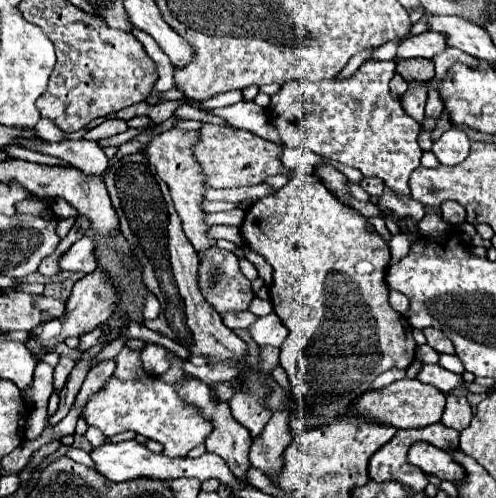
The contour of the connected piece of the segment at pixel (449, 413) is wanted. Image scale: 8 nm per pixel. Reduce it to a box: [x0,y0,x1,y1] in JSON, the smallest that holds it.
[441,393,471,431]

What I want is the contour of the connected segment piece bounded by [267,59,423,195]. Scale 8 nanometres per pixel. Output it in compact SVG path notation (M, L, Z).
M367 59L351 77L333 77L325 81L303 81L295 79L281 85L281 91L271 97L271 103L267 111L273 117L273 123L281 135L281 141L285 145L303 145L305 149L311 149L313 153L319 153L323 157L335 159L343 165L359 169L365 177L379 177L385 181L385 185L395 195L409 195L409 175L415 171L421 163L421 147L417 143L421 125L409 117L401 101L391 95L389 81L395 73L395 61L373 61Z

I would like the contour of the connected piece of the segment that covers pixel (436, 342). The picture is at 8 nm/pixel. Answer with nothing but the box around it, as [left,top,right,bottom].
[423,327,455,353]

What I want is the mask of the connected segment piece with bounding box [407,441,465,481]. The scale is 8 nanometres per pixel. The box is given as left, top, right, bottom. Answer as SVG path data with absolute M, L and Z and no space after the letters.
M419 441L413 443L409 447L407 459L411 465L423 469L425 473L431 473L439 479L447 479L447 481L459 481L463 479L465 471L461 465L457 465L447 451L441 451L439 447L433 447L431 443Z

